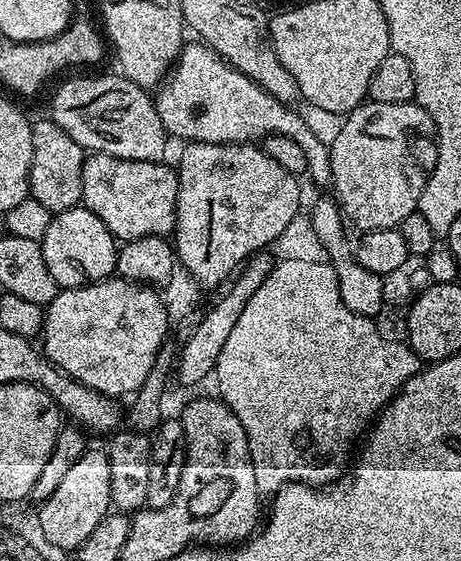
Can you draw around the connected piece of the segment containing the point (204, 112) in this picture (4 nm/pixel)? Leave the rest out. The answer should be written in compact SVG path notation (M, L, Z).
M205 43L187 44L179 53L173 69L162 82L154 97L154 106L171 138L179 137L182 143L220 143L236 145L239 143L256 143L263 137L272 137L279 132L277 119L279 103L272 94L261 89L256 82L248 79L221 57L216 50Z

